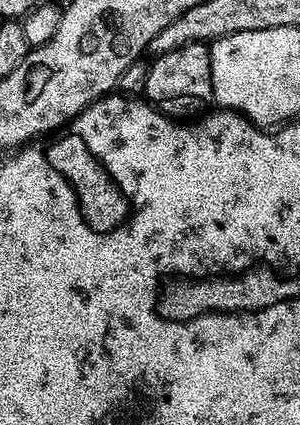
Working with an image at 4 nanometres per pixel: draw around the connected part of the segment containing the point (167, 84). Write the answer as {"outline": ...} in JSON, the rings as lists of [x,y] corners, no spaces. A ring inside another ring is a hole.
{"outline":[[[189,42],[180,48],[172,48],[172,52],[157,55],[150,62],[144,98],[159,107],[163,114],[171,116],[186,116],[189,110],[205,111],[214,102],[209,45],[204,42]]]}

